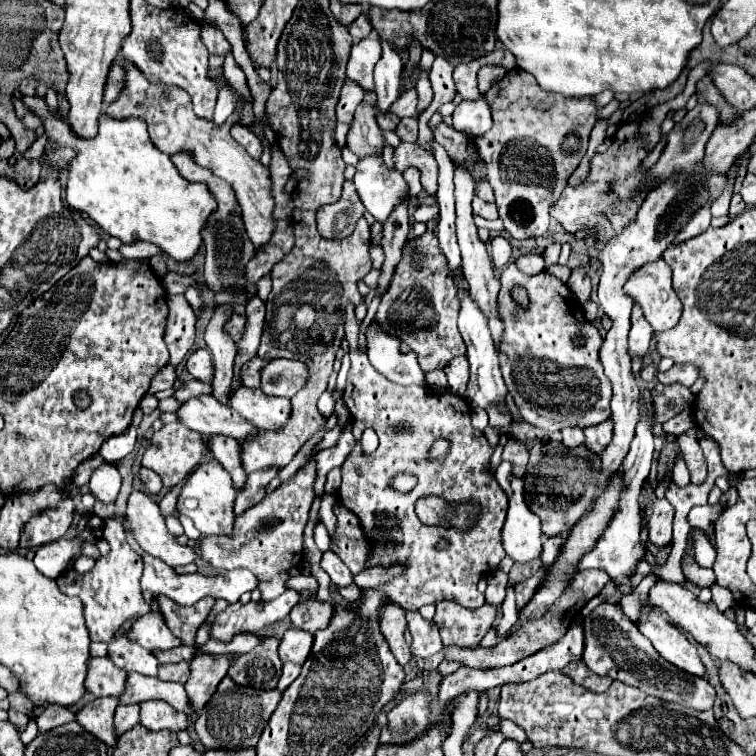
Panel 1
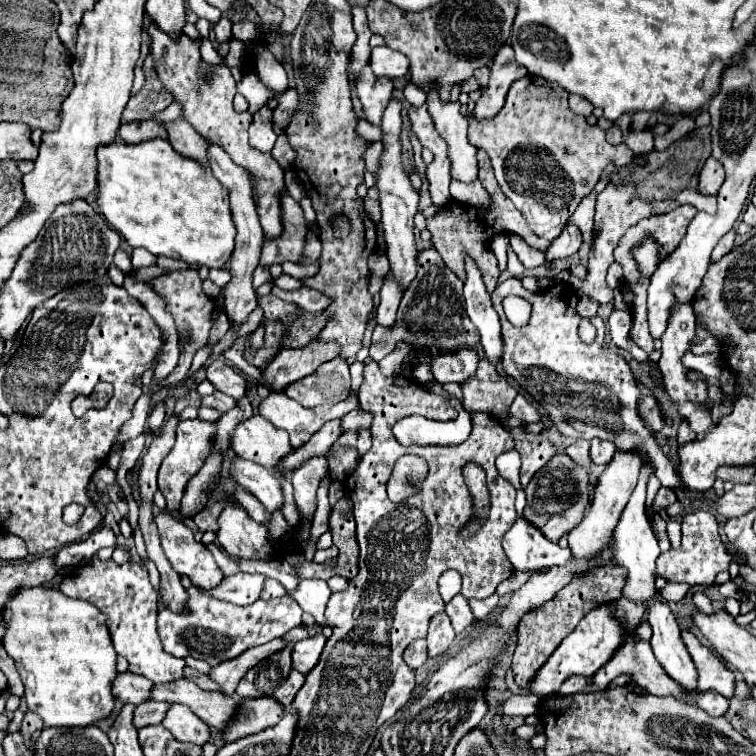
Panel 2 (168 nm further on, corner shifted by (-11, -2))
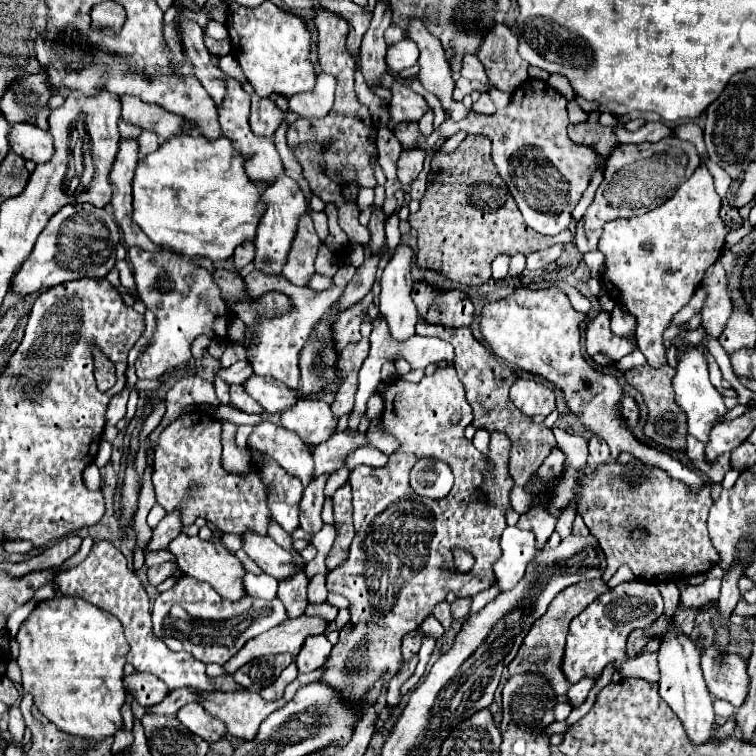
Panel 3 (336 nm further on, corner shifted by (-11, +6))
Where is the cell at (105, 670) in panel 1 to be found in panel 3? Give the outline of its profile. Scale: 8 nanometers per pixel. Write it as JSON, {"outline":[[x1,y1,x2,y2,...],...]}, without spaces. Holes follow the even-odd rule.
{"outline":[[133,673,133,675,125,677,125,689,143,707,153,707,153,705,161,703,169,693,169,687,151,673]]}

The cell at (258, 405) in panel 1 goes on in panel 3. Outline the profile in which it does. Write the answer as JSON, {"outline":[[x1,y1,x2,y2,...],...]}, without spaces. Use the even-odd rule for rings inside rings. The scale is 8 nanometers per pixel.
{"outline":[[299,399,295,409,281,415,281,425,317,447,335,435,337,417,333,417,331,407,321,399]]}

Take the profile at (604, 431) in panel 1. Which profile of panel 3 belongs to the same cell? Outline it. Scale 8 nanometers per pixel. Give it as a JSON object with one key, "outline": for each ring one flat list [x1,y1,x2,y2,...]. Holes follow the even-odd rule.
{"outline":[[593,437,589,441,589,457,587,457,587,465,595,467,601,465,609,459,609,445,605,441,601,441,599,437]]}

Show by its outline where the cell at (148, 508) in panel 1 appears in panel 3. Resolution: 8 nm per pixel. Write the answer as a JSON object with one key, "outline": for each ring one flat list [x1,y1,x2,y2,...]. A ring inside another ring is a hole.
{"outline":[[179,535,179,537,175,537,175,541,171,541,169,551,177,557,177,565,179,565,181,573,185,573,189,577,195,577,195,579,201,579,201,581,207,581,225,599,239,601,247,595,245,589,243,589,245,569,243,569,241,561,231,551,227,551,223,547,223,543,219,543,219,541,201,541,199,537]]}

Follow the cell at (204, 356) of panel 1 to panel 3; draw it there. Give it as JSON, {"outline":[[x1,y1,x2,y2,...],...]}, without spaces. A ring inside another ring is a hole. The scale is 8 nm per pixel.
{"outline":[[253,375,247,383,245,383,247,393,251,393,251,397,263,405,263,409,267,413,285,413,289,411,299,395,295,391,291,391,287,385,283,385,281,381,273,379,273,377,257,377]]}

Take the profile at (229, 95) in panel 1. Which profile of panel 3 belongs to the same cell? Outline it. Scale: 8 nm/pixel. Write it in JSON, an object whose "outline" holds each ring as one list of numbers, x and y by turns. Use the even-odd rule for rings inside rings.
{"outline":[[227,1,229,7,229,17,227,17,227,29,229,29,229,39,233,47,233,57,239,61,239,65,245,71,245,77,249,79,251,87,255,89,255,95,259,97,269,97,271,93,279,93,285,97,291,97,295,93,305,93,315,87,317,73,315,67,309,59,311,53,311,33,307,29,307,23,301,17,295,17,291,13,281,11,273,3,263,3,259,7,243,7,235,1]]}

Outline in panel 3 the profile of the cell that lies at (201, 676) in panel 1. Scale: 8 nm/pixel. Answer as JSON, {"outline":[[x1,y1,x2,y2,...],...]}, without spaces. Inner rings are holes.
{"outline":[[301,615,297,619,287,619,275,629,247,641,247,645,235,657,231,657,231,661,223,667,227,673,235,673,239,667,257,657,277,655,283,651,289,651,293,657,296,657,309,635,321,635,327,631,327,627,329,621,323,617]]}

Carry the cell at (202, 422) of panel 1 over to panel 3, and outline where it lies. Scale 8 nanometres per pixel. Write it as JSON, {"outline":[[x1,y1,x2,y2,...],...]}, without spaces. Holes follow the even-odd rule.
{"outline":[[263,421,257,425,247,441,249,449,257,449,269,457,273,457,289,475,299,477,303,487,309,485,309,481,315,479,313,475,313,457,309,445,295,437,295,433]]}

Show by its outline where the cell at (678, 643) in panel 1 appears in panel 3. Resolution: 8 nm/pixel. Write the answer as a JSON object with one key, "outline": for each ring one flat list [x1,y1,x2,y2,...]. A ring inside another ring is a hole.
{"outline":[[707,647,701,657,701,669,715,699,729,701,735,707,745,703,749,691,749,675,747,665,739,655,719,655,715,649]]}

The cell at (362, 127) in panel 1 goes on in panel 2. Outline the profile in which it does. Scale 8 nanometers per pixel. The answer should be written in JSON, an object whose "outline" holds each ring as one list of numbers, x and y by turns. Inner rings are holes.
{"outline":[[369,67,363,69,359,83,357,83,357,95,363,105,365,119,373,125,381,125,383,109,387,107,387,101,391,97,393,83,389,77,375,77]]}

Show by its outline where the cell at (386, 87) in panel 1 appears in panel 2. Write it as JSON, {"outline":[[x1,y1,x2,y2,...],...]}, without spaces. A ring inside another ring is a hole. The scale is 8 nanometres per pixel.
{"outline":[[391,97,385,113,383,113,383,153,379,157,377,173,375,173,375,187,379,189,379,205,383,213,383,231,385,231,385,241,387,241,387,257,391,263,391,273,401,281,403,287,411,283,415,277,415,259,417,259,417,247,413,241,413,217,419,211,419,193,411,185,409,173,403,167,401,161,401,143,399,143,399,133,401,133,401,101,397,97]]}

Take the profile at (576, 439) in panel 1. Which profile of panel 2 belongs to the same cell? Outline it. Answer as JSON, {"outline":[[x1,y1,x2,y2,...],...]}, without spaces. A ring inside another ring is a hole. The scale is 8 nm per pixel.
{"outline":[[579,441,575,445,569,445,565,449,565,453,569,457,573,457,575,461,579,461,579,465,589,465,591,459,589,459,589,441]]}

